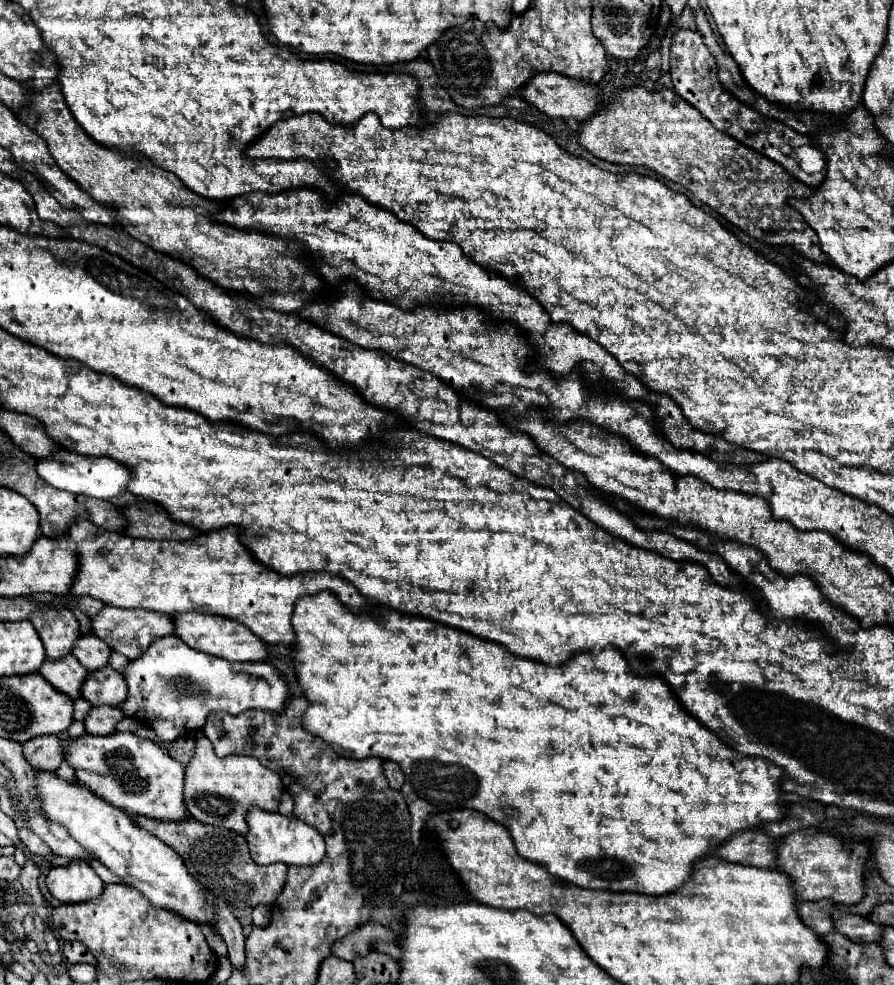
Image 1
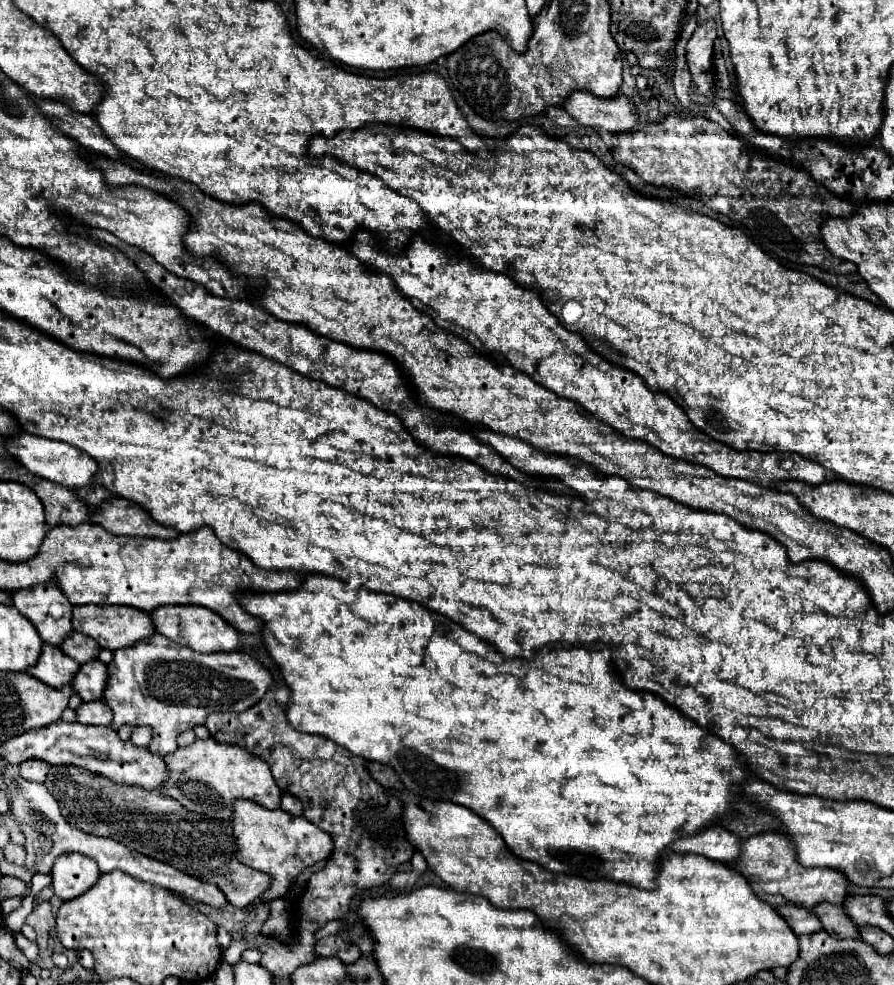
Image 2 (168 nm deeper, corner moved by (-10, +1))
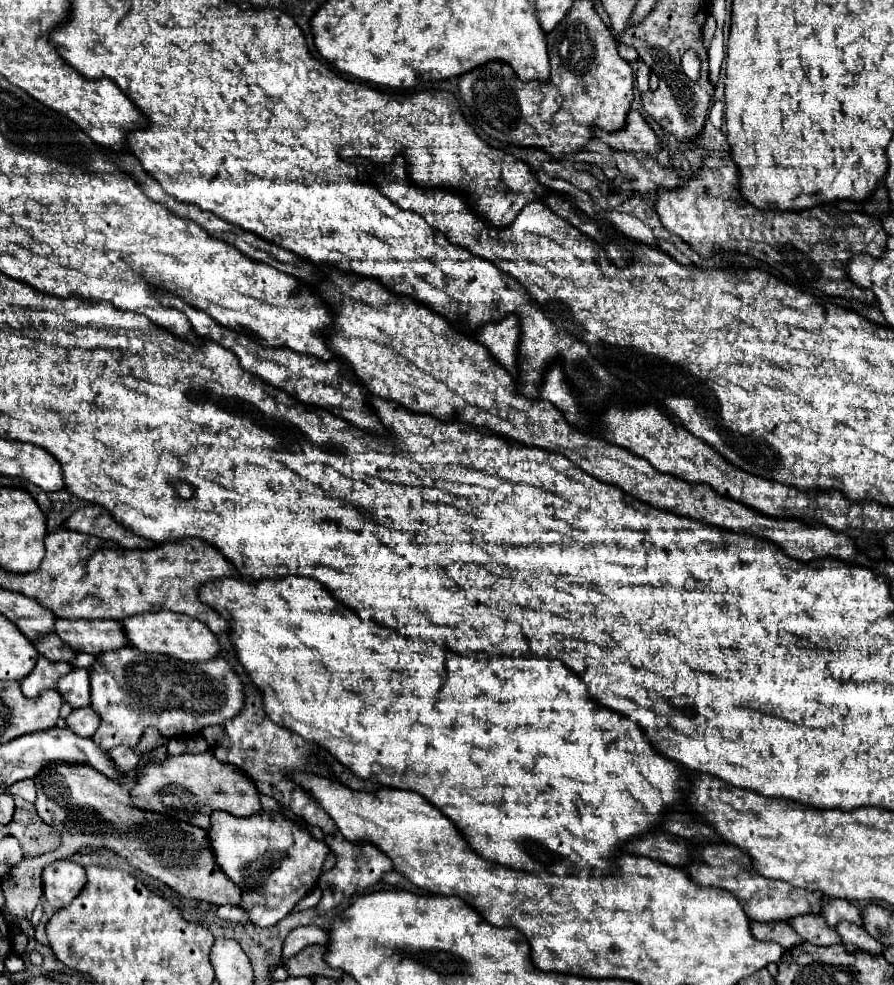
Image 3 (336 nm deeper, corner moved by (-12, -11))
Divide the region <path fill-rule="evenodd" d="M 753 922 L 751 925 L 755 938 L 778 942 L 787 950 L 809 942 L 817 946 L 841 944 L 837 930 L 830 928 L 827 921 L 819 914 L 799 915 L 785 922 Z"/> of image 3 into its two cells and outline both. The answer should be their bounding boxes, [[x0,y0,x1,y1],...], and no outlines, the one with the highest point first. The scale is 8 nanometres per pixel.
[[788,914,842,947],[750,921,806,950]]

